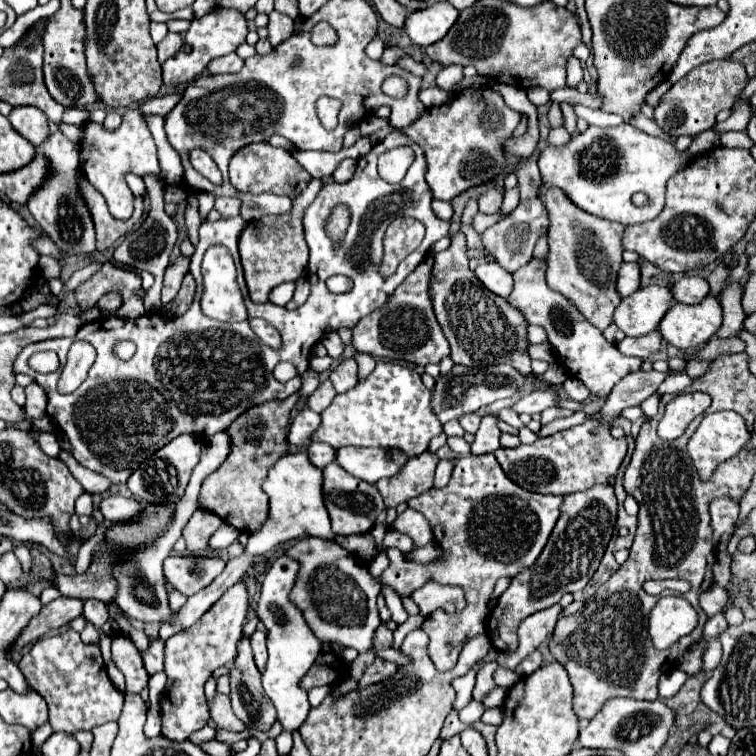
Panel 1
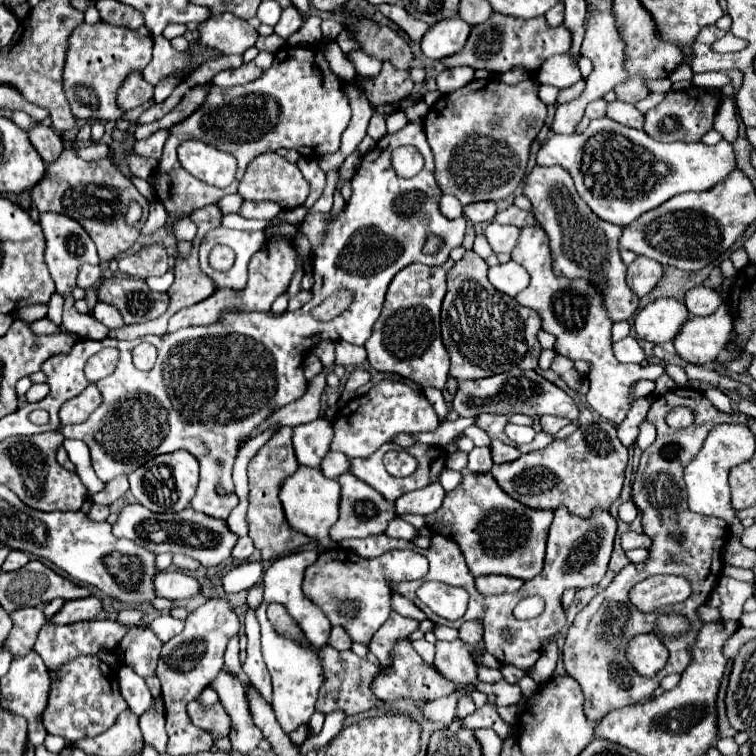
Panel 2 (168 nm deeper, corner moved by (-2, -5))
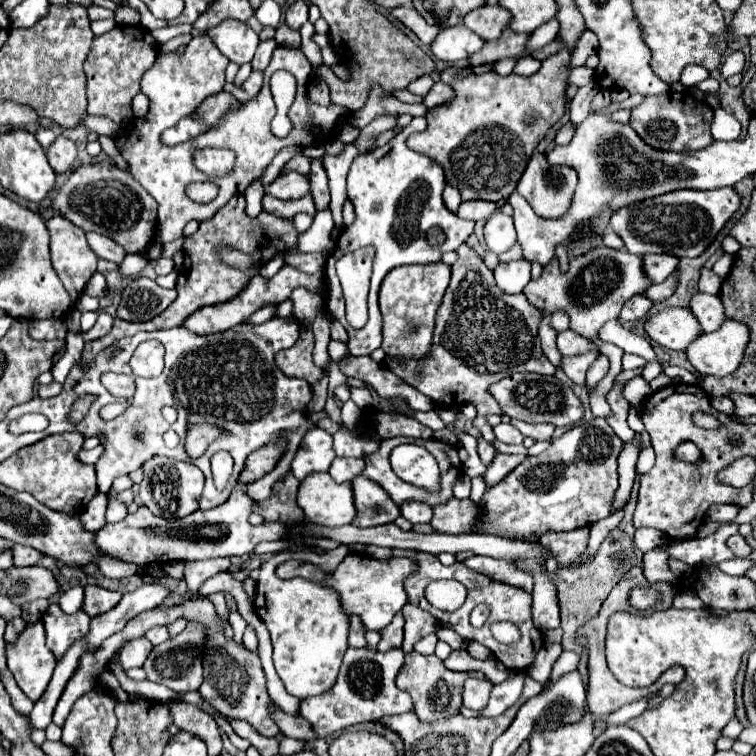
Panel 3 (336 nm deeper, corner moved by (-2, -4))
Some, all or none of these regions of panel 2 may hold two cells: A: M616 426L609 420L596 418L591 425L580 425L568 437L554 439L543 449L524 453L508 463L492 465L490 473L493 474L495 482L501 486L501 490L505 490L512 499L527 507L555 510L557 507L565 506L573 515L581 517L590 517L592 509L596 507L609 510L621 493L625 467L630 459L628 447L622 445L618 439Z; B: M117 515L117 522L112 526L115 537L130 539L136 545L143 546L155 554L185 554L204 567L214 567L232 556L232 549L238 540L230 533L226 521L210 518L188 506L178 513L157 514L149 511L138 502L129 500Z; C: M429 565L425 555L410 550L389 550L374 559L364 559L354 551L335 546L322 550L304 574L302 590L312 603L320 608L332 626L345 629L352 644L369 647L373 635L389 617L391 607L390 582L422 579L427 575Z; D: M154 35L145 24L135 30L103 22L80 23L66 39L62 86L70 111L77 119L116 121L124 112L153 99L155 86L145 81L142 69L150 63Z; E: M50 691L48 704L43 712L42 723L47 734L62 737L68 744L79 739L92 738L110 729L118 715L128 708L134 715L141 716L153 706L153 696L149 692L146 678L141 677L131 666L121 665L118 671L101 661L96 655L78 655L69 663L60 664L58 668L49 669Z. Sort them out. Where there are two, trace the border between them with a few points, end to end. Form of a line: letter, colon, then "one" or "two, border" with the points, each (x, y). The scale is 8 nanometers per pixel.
A: one
B: one
C: one
D: two, border (141, 70), (134, 70), (116, 89), (115, 101), (123, 112)
E: two, border (116, 673), (120, 695), (128, 707)

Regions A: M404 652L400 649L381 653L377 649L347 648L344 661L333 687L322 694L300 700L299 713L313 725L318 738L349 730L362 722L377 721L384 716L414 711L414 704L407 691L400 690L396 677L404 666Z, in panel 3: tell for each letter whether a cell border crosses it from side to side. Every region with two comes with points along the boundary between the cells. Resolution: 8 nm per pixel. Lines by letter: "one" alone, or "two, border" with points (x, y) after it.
A: one

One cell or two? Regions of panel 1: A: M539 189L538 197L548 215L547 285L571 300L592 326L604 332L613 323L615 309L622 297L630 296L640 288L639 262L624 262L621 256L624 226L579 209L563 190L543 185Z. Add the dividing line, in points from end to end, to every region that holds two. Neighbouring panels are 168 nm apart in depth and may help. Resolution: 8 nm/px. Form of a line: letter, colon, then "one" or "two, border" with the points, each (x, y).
A: two, border (623, 262), (619, 266), (615, 283), (615, 288), (621, 297)

